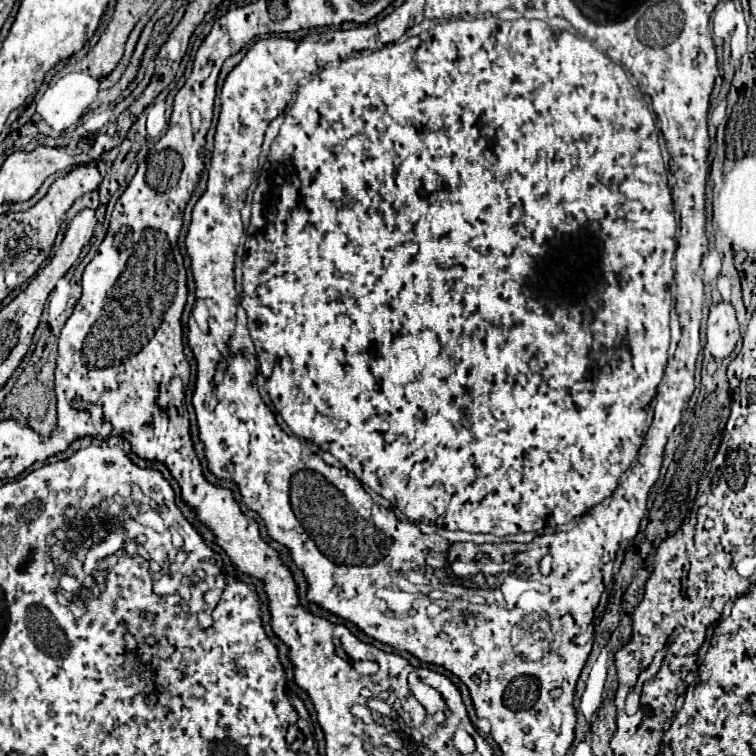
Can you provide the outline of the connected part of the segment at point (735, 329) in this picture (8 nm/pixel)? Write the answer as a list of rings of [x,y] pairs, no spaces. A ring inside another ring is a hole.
[[[720,302],[710,308],[706,338],[712,356],[726,358],[732,354],[736,342],[740,340],[740,324],[736,320],[736,310],[730,302]]]

